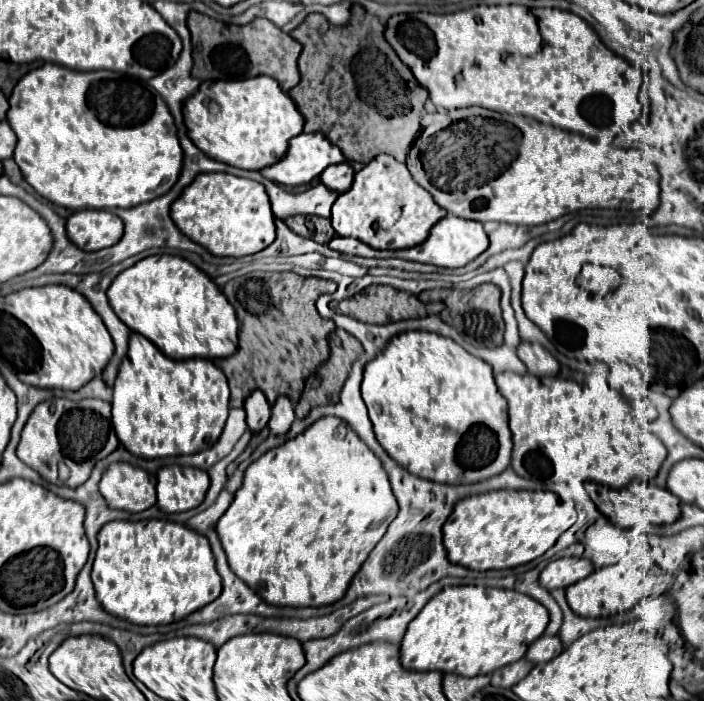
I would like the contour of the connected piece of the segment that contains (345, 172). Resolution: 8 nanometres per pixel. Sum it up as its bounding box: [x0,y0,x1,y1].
[320,162,354,192]

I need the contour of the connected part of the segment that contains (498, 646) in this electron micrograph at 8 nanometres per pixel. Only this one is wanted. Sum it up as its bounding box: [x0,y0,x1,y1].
[400,586,548,676]

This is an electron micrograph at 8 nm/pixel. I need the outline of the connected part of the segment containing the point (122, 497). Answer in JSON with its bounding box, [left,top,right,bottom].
[100,462,156,512]

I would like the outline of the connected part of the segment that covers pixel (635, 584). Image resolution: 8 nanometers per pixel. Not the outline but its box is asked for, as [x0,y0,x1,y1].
[566,564,646,616]

